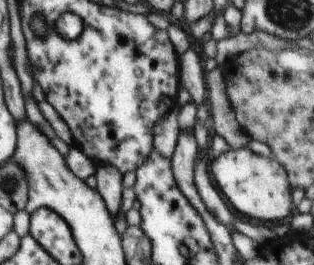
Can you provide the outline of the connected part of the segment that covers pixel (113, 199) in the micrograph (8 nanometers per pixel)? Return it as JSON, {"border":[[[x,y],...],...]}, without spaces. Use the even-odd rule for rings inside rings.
{"border":[[[102,164],[95,172],[97,180],[96,190],[102,195],[113,219],[120,214],[122,204],[123,176],[118,168],[109,164]]]}

